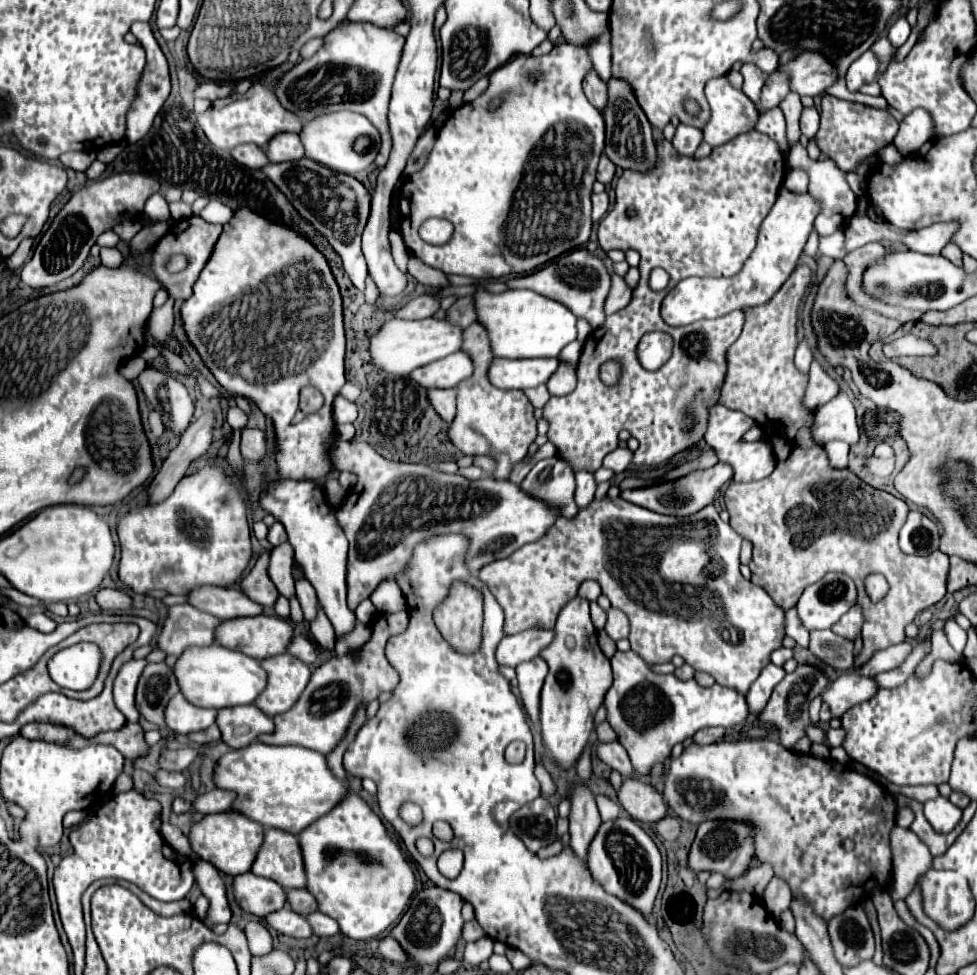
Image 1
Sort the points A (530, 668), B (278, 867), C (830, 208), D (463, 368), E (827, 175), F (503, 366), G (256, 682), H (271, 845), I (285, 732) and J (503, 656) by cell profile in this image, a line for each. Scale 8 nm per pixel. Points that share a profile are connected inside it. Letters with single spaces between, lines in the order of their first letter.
A
B H
C E
D
F
G
I
J

